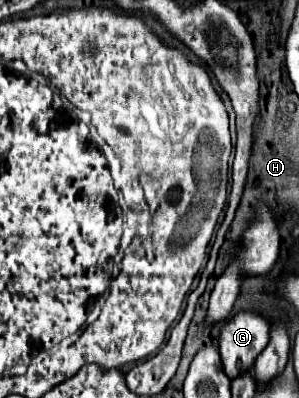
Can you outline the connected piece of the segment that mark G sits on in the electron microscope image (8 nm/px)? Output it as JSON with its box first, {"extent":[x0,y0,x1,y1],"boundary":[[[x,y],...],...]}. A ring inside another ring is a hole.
{"extent":[219,311,269,379],"boundary":[[[239,311],[225,321],[219,333],[219,353],[227,377],[235,379],[239,371],[247,371],[247,367],[253,365],[255,355],[267,345],[267,339],[269,321],[257,311]]]}

